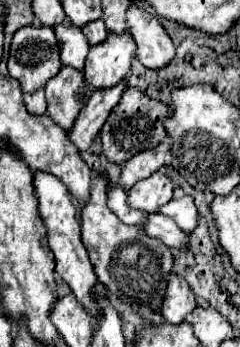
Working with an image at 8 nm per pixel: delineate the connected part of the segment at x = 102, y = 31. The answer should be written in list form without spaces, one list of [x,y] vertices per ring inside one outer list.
[[[102,19],[92,21],[92,25],[84,25],[82,33],[86,35],[88,45],[98,45],[98,43],[102,43],[102,41],[108,37],[108,31],[106,31],[106,27],[104,27],[104,21],[102,21]]]

